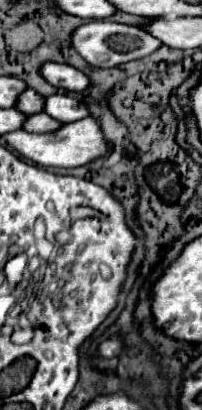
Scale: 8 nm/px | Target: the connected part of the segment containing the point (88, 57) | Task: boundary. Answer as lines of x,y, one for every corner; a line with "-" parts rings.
89,21
83,23
81,27
77,27
71,33
71,47
91,65
91,67
115,67
133,59
141,59
151,55
157,47
161,47
161,41
155,41
155,37
147,37
147,33
143,33
143,29
135,27
135,25
121,25
121,23
113,23
113,21

